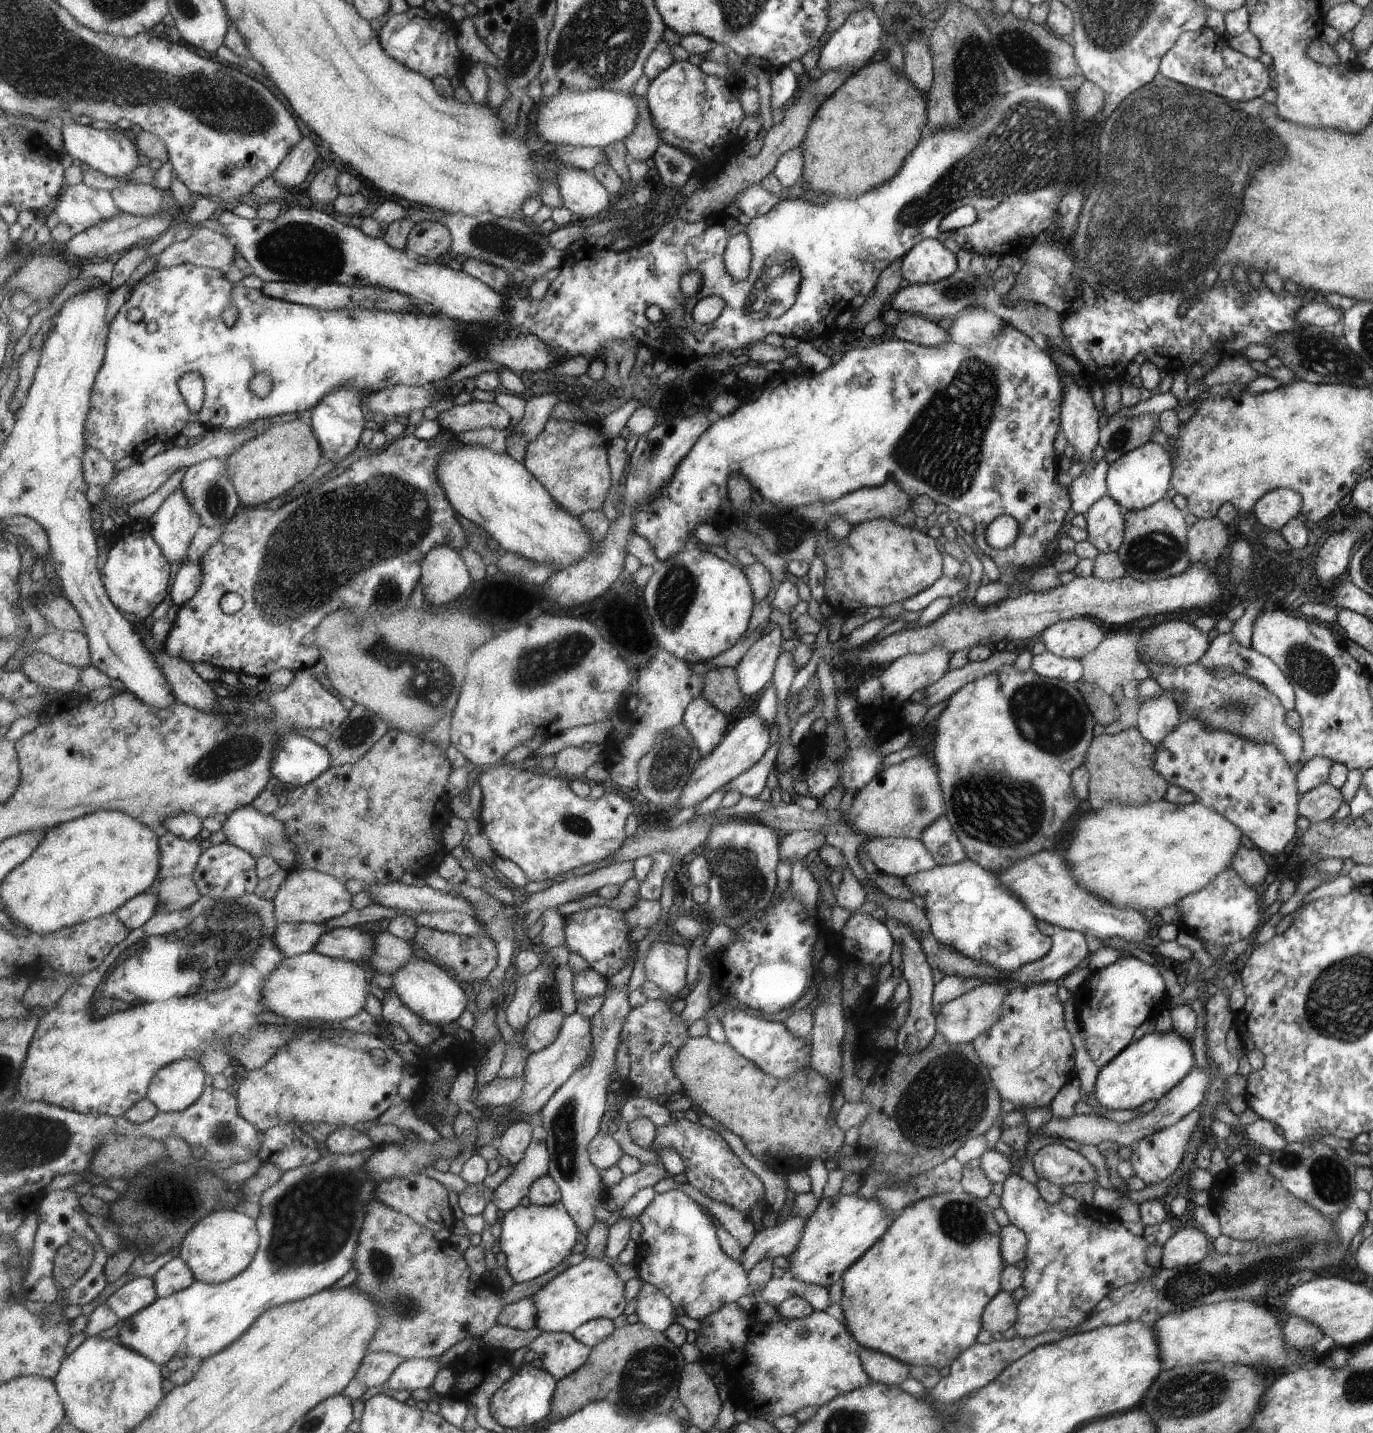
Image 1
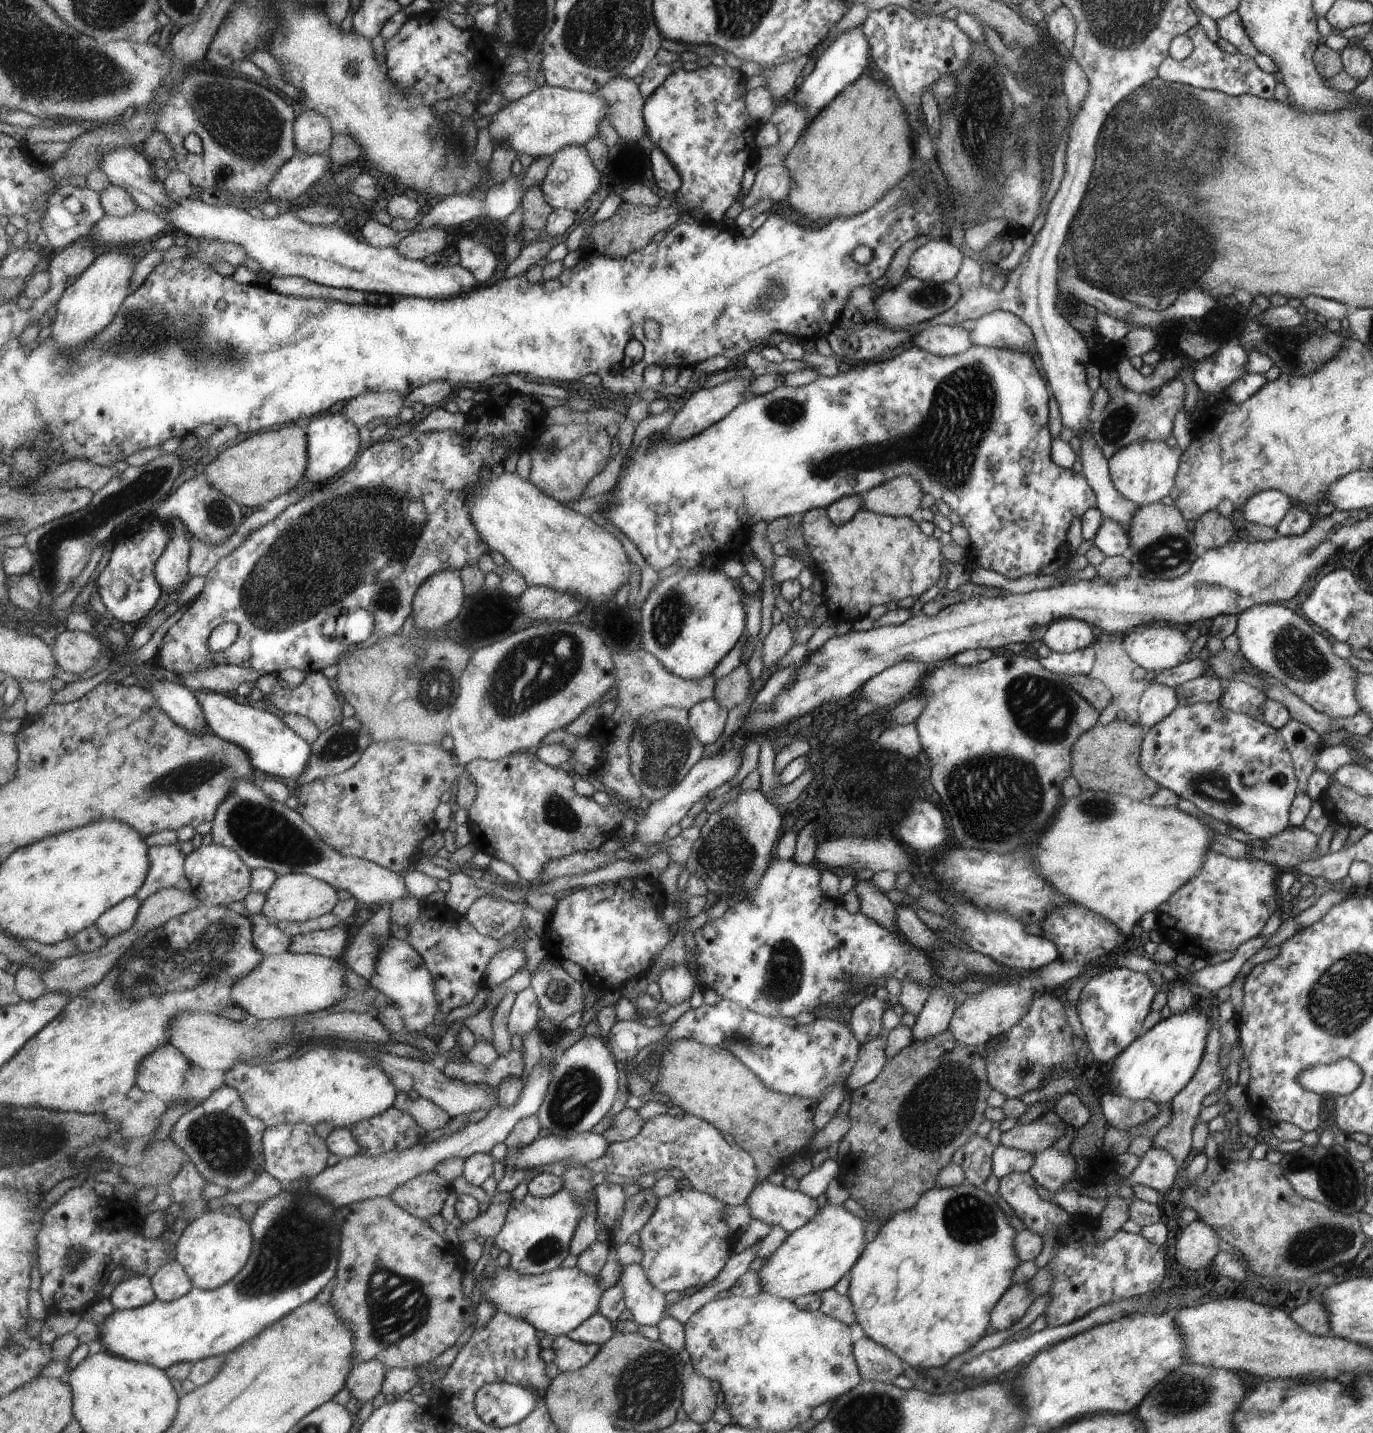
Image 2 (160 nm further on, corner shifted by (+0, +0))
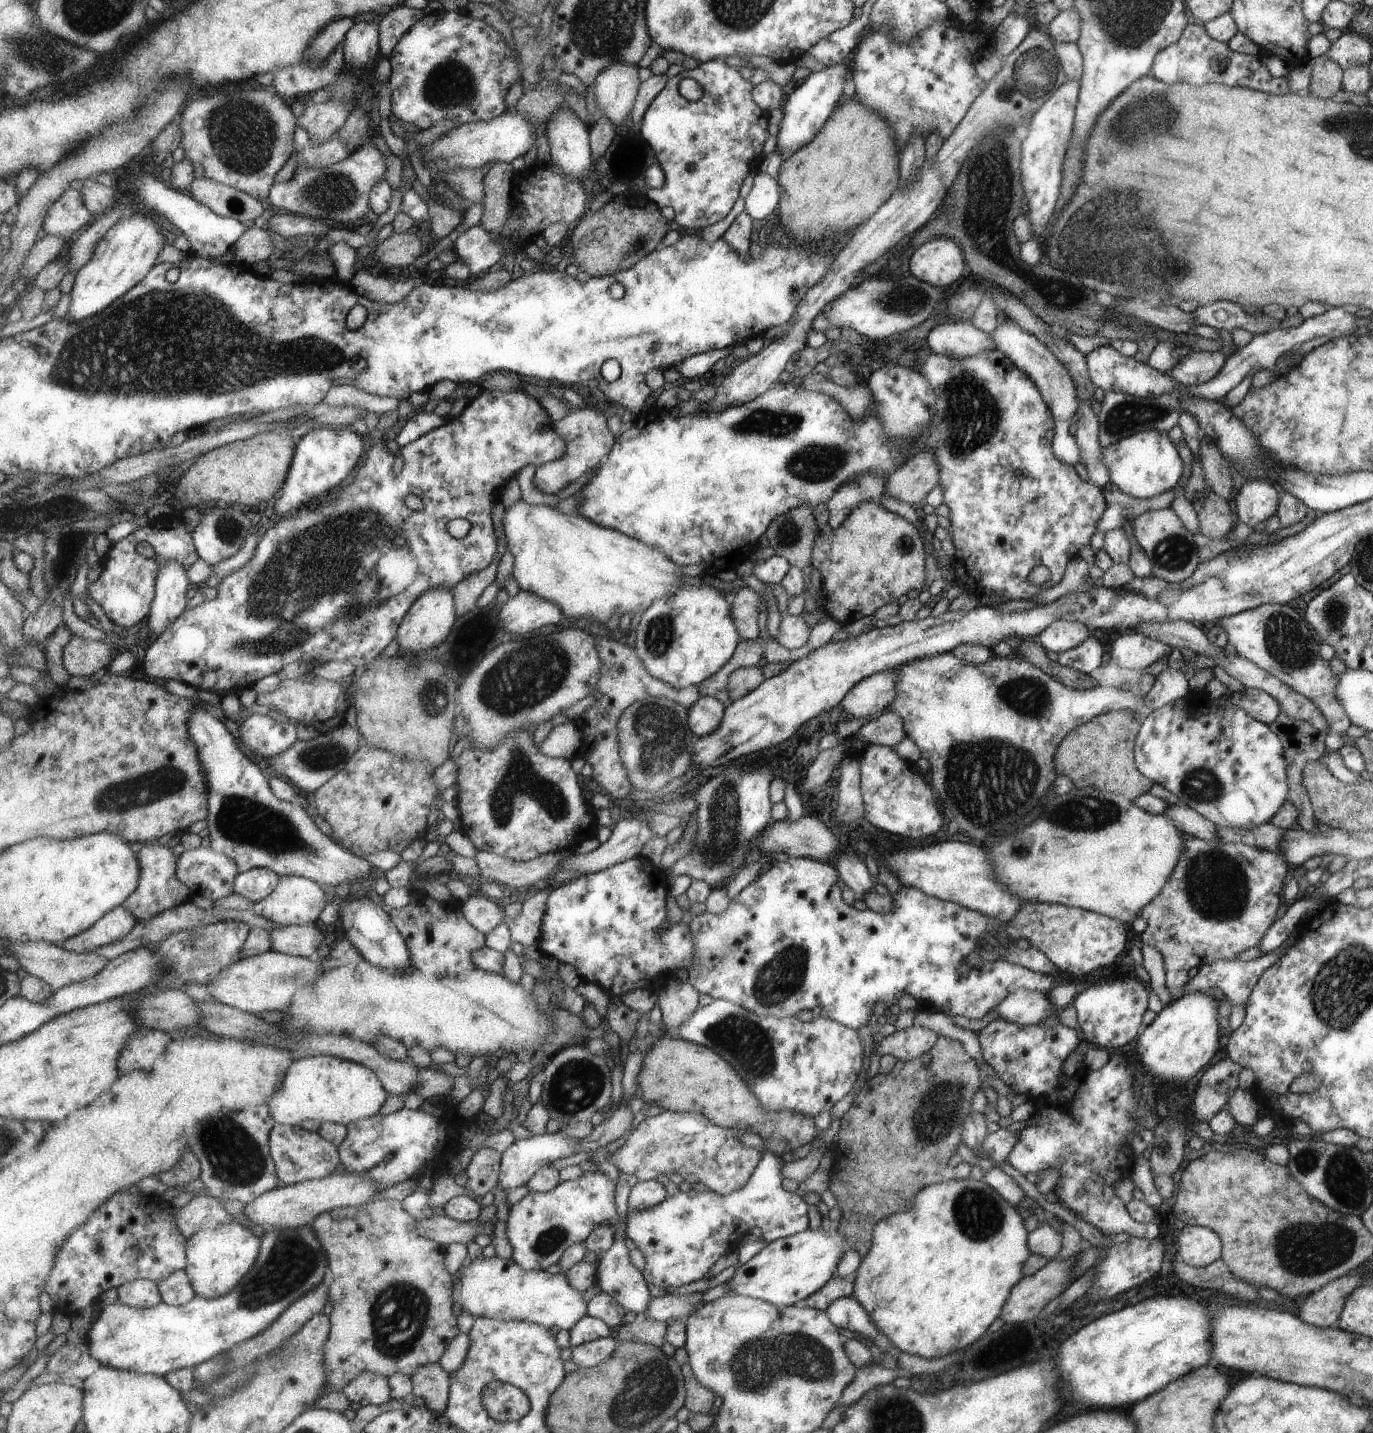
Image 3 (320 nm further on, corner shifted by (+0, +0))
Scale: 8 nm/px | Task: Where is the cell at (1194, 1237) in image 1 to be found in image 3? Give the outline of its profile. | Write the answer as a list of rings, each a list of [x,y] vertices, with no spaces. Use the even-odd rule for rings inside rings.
[[[1183,1225],[1177,1236],[1176,1255],[1179,1261],[1200,1268],[1220,1258],[1222,1241],[1218,1233],[1199,1225]]]

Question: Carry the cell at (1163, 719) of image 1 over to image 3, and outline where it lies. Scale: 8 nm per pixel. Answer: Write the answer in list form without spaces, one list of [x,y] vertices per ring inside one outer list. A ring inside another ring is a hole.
[[[1166,668],[1154,677],[1150,690],[1144,694],[1143,704],[1153,709],[1173,702],[1190,691],[1185,672]]]

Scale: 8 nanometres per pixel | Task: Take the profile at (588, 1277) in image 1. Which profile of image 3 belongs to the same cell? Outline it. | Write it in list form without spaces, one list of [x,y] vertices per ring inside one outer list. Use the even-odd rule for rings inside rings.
[[[480,1255],[459,1268],[460,1276],[454,1284],[454,1299],[474,1318],[489,1317],[500,1321],[529,1321],[557,1330],[571,1330],[588,1314],[588,1302],[583,1293],[571,1286],[565,1273],[550,1274],[523,1268],[512,1258]]]

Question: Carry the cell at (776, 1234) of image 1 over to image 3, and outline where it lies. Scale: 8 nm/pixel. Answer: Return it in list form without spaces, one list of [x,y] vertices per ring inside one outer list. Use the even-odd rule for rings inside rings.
[[[666,1293],[660,1297],[653,1297],[651,1304],[646,1308],[646,1315],[661,1322],[685,1320],[700,1305],[701,1295],[702,1293],[691,1293],[675,1296]]]

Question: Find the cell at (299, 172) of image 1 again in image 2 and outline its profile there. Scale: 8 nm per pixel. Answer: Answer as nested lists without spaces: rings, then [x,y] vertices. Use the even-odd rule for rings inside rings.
[[[303,110],[294,124],[297,151],[327,153],[334,139],[329,120],[316,110]]]

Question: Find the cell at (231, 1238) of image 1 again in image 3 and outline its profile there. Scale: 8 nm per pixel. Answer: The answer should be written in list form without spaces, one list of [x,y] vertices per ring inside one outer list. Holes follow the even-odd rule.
[[[221,1223],[213,1229],[203,1229],[187,1241],[187,1274],[197,1295],[216,1299],[230,1293],[245,1280],[262,1250],[262,1238],[248,1227],[236,1223]]]

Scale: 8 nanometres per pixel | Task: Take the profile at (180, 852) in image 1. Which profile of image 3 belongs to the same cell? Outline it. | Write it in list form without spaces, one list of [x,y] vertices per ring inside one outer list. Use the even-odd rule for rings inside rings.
[[[147,842],[136,854],[139,859],[140,878],[135,892],[126,900],[125,906],[134,912],[139,922],[148,921],[163,911],[170,911],[191,900],[192,890],[177,876],[178,856],[169,847],[159,846],[156,842]]]

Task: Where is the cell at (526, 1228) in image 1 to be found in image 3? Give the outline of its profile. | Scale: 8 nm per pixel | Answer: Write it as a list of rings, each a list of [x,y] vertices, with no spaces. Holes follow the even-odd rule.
[[[585,1171],[580,1177],[563,1181],[549,1192],[529,1191],[523,1200],[510,1206],[509,1217],[506,1220],[505,1232],[513,1248],[511,1258],[527,1270],[544,1271],[551,1264],[559,1264],[569,1247],[584,1243],[602,1225],[611,1225],[617,1234],[617,1226],[620,1224],[617,1188],[618,1183],[611,1180],[603,1171]]]

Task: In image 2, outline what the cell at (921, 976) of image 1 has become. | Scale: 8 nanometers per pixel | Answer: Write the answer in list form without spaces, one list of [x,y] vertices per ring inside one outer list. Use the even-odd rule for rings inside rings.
[[[854,880],[854,891],[857,893],[860,910],[875,922],[891,930],[894,935],[901,935],[895,924],[896,905],[871,883],[870,880]]]

